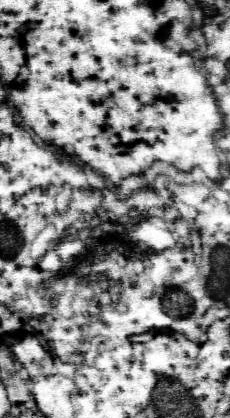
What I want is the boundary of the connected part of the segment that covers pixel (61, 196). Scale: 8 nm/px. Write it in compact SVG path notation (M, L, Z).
M66 185L56 197L56 208L59 213L65 213L68 210L69 201L72 196L72 190Z

